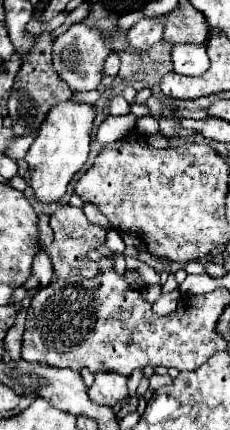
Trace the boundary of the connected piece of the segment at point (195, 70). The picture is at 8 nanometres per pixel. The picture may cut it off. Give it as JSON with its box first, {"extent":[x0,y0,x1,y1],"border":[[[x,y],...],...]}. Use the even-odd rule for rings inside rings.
{"extent":[171,44,209,76],"border":[[[175,44],[171,52],[171,62],[173,62],[173,70],[185,76],[201,76],[209,68],[209,56],[203,44],[201,46]]]}

